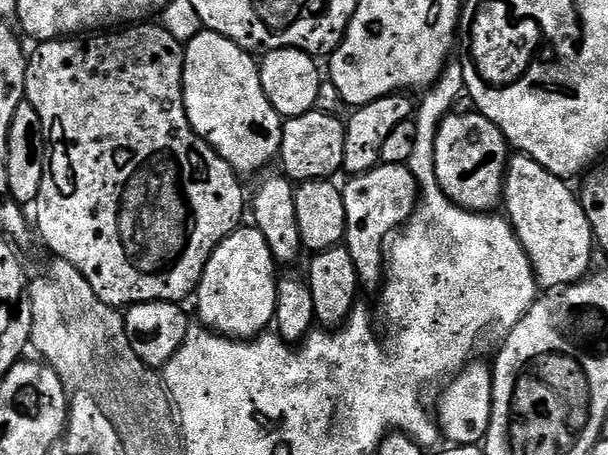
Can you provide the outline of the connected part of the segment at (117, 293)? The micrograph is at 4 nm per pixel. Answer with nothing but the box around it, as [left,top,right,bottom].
[24,21,246,309]

